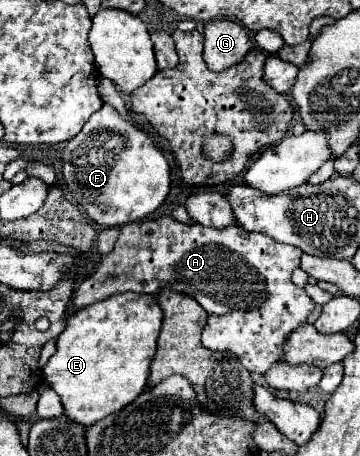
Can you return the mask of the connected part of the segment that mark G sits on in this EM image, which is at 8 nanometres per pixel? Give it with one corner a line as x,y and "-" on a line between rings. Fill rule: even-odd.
217,19
205,23
205,49
203,59
207,69
223,71
237,65
253,47
247,31
229,19

